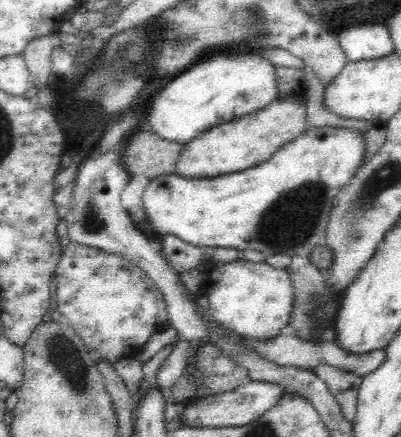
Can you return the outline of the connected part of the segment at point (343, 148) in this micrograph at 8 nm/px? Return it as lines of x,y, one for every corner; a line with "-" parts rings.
325,126
323,128
306,129
301,136
293,139
285,146
281,146
279,150
269,160
261,162
261,164
253,165
248,170
242,172
235,172
232,174
223,174
214,178
186,178
186,176
169,173
157,175
155,178
149,180
149,184
143,190
143,209
145,215
150,222
150,228
153,233
158,234
159,237
173,236
181,239
193,247
210,247
210,248
241,248
241,250
255,250
263,252
267,256
272,255
288,255
293,257
296,255
309,255
316,247
326,244
327,224
329,224
330,215
333,209
333,202
337,194
341,193
345,187
359,170
359,165
363,159
364,154
364,137
359,131
353,131
348,128
341,128
340,126

